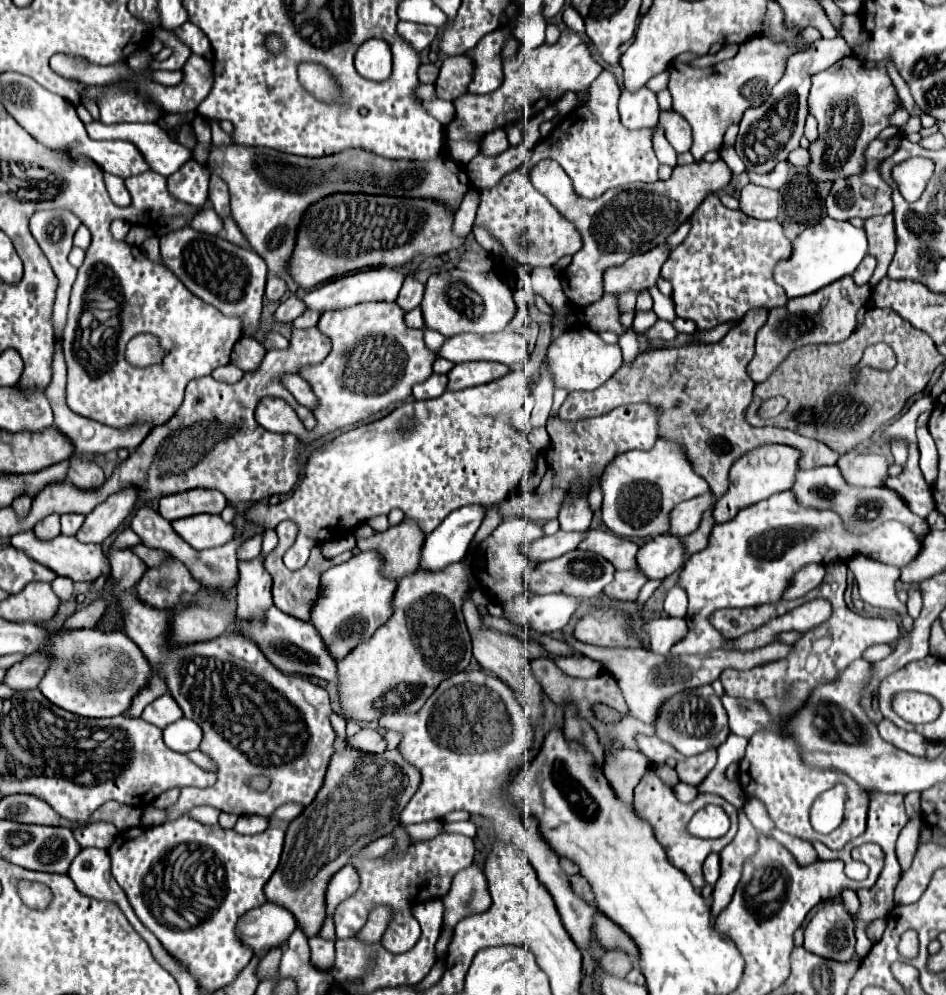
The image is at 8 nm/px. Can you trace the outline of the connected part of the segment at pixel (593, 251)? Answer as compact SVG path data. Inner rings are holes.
M718 159L716 163L696 161L686 167L676 165L668 181L656 181L650 185L622 185L618 189L606 191L600 199L586 201L572 193L572 183L556 161L540 161L532 171L534 187L544 193L550 203L556 205L558 211L576 225L584 239L584 247L572 257L572 263L564 271L564 277L560 277L568 301L578 309L586 309L588 305L600 301L600 297L604 295L606 269L622 265L624 261L628 261L628 257L640 253L640 249L654 249L656 245L666 241L668 235L672 235L698 209L704 197L726 187L730 177L732 175L728 171L728 165L722 159Z

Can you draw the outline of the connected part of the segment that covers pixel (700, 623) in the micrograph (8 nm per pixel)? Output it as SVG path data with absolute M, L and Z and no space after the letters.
M792 491L776 493L756 505L750 505L738 513L736 519L720 523L712 529L712 539L708 547L696 555L690 555L686 565L680 571L680 583L688 593L688 633L678 641L670 653L672 655L694 655L694 653L712 653L716 649L726 651L752 651L775 643L780 633L800 631L824 623L832 615L832 607L824 599L814 599L802 607L772 619L768 625L758 631L746 633L738 639L726 639L710 623L710 615L726 607L756 607L764 603L776 603L782 599L784 591L792 587L796 573L810 563L830 565L836 561L848 561L854 555L874 557L880 563L896 565L898 569L912 563L922 549L922 541L908 529L908 537L890 537L890 543L868 543L874 539L852 539L850 531L844 527L838 513L812 509L800 505Z

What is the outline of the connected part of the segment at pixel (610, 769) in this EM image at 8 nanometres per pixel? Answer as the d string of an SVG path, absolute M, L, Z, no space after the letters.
M620 745L604 759L604 777L622 803L630 807L634 805L634 787L638 785L648 765L650 761L644 755L628 751Z

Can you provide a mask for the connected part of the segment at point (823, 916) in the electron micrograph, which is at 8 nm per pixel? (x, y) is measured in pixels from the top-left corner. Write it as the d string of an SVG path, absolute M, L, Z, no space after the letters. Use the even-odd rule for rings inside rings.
M840 901L826 903L804 929L804 947L826 959L848 961L854 945L854 917Z

